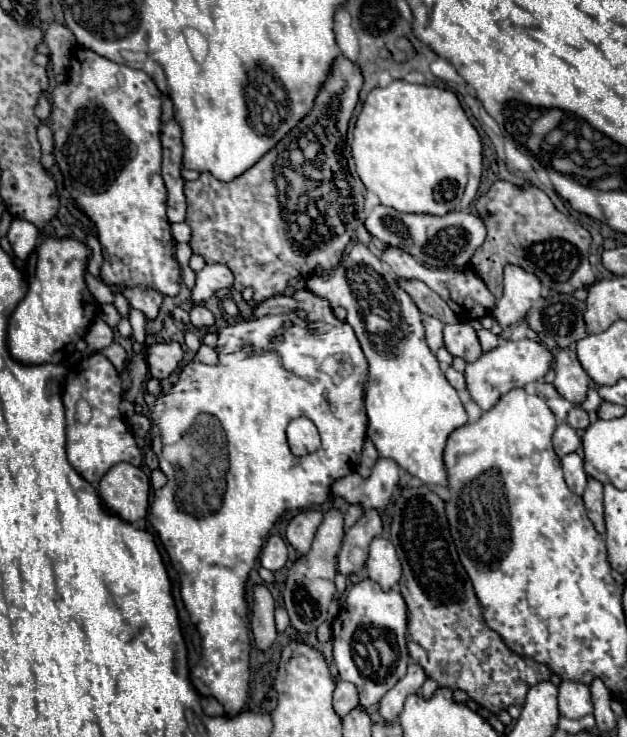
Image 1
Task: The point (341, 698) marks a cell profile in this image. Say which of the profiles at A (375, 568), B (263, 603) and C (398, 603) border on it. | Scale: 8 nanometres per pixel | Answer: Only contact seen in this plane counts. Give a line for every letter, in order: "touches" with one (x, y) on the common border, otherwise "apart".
A: apart
B: apart
C: touches (354, 687)

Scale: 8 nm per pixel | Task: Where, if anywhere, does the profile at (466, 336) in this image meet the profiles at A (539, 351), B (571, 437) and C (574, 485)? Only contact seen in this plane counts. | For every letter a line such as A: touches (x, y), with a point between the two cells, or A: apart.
A: touches (476, 360)
B: apart
C: apart

